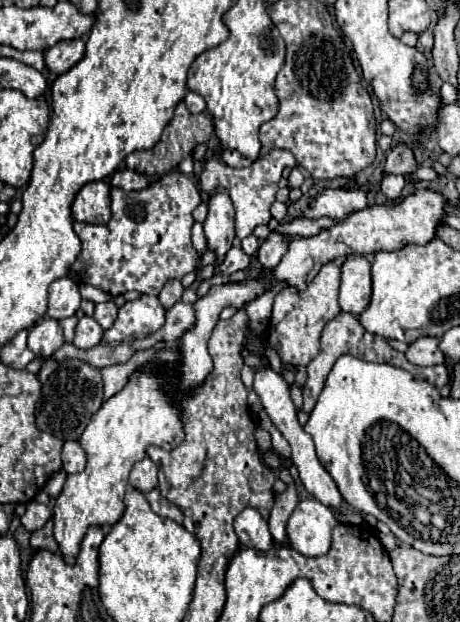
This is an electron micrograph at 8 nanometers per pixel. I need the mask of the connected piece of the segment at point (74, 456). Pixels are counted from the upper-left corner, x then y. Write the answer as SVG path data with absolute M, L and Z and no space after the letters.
M66 441L62 449L62 463L66 473L80 473L86 465L86 451L78 441Z

